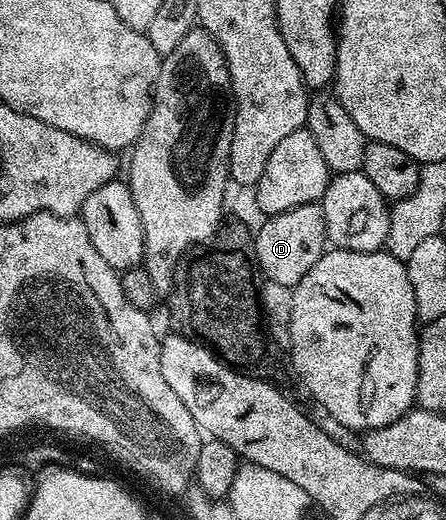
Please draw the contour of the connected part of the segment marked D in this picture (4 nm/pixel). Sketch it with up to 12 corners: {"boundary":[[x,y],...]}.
{"boundary":[[320,203],[266,216],[253,238],[265,280],[294,288],[327,251]]}

